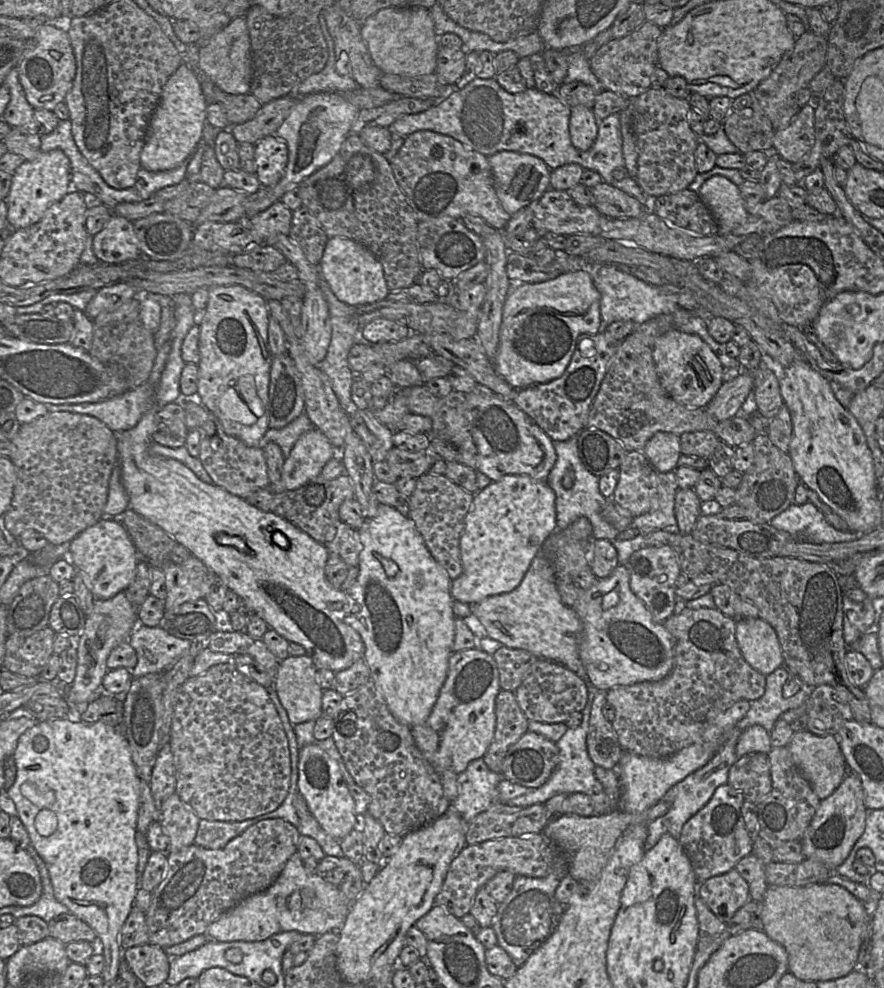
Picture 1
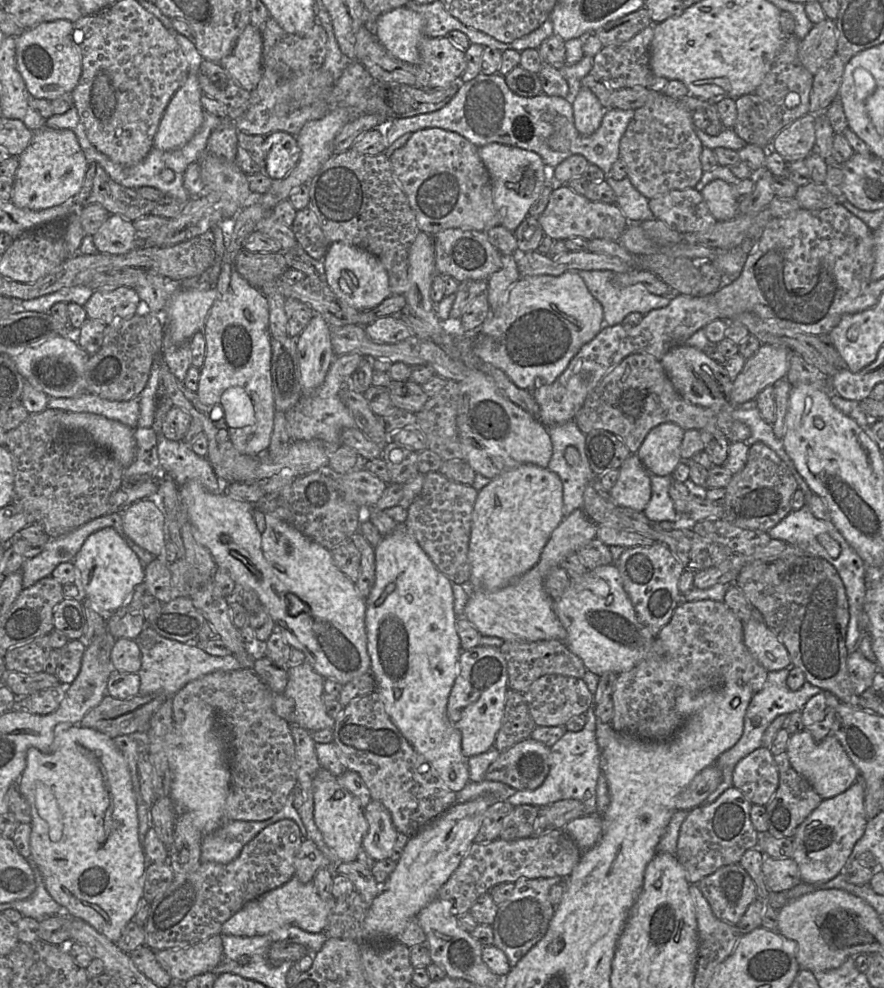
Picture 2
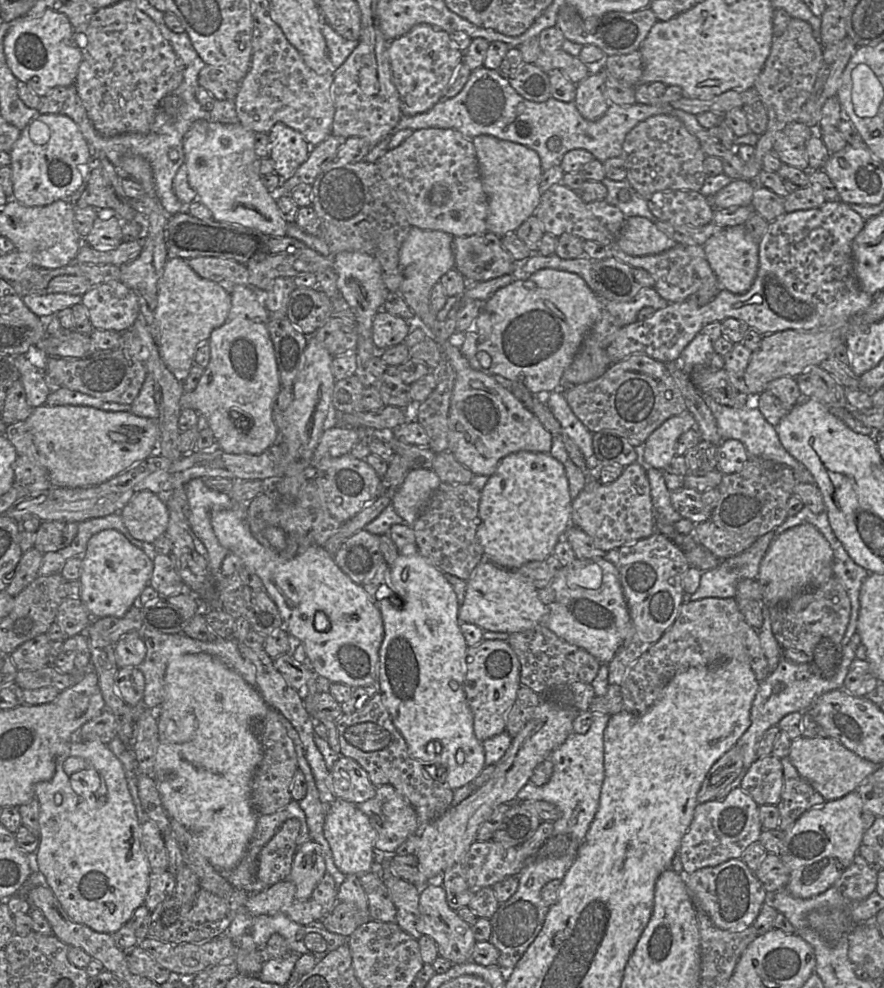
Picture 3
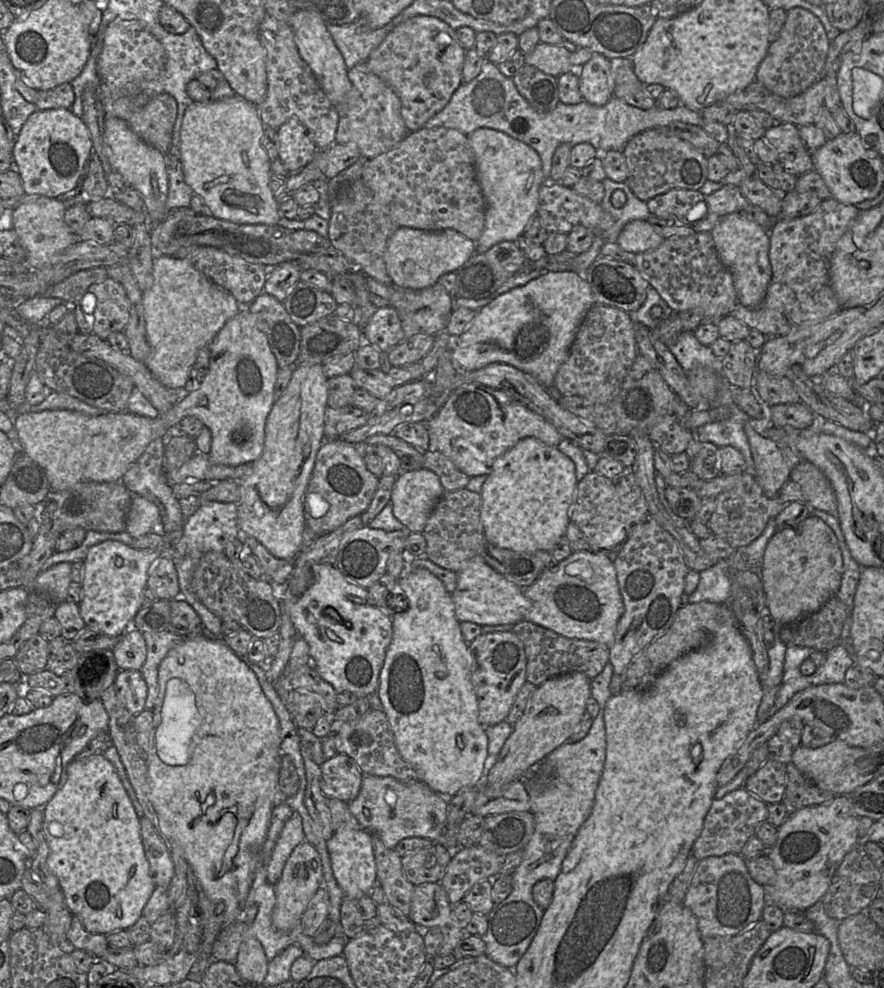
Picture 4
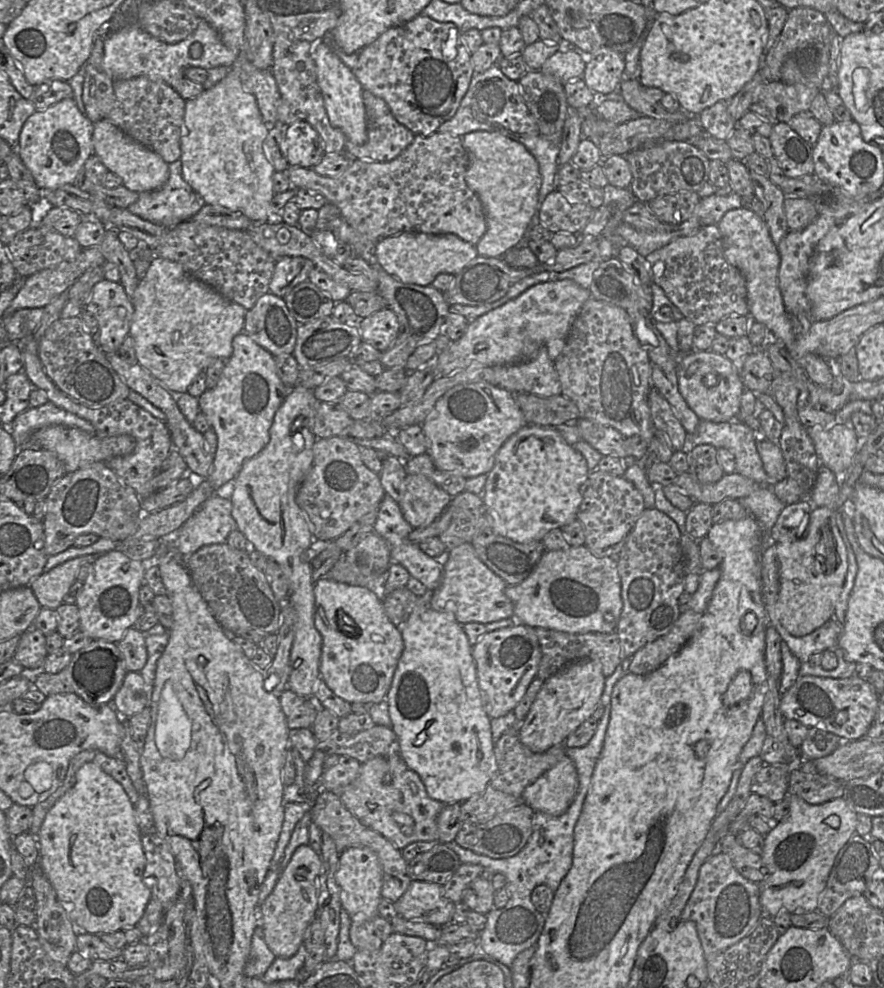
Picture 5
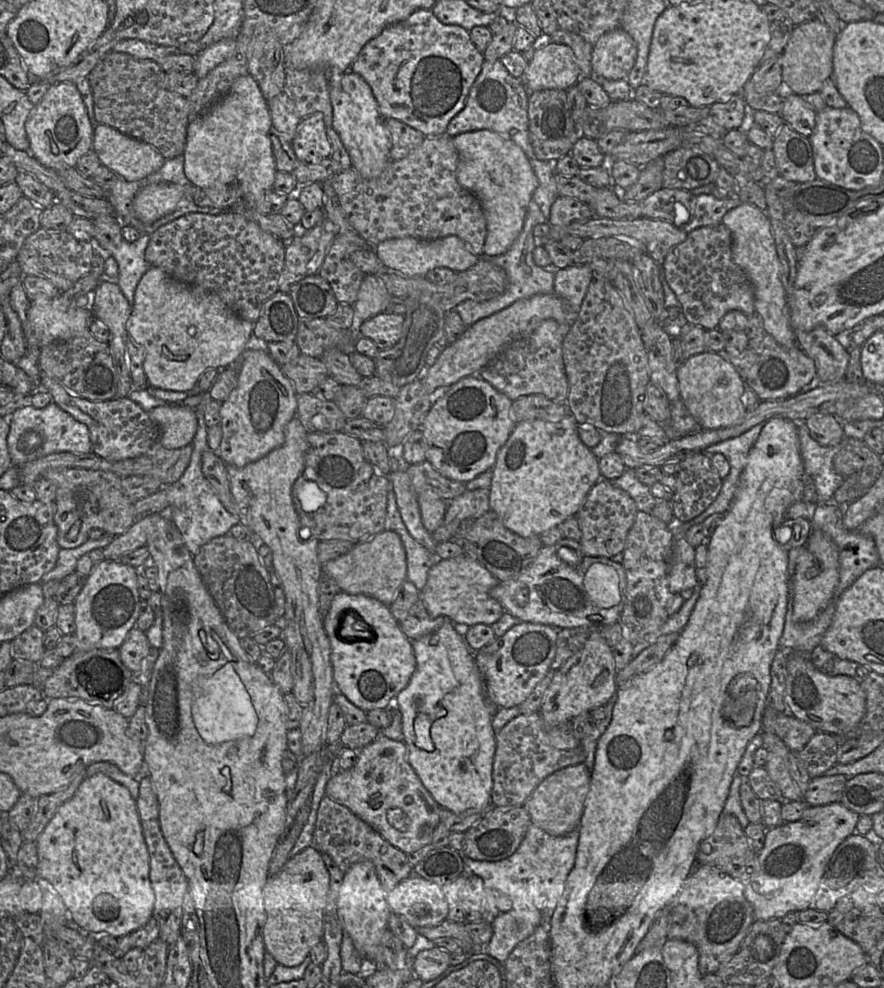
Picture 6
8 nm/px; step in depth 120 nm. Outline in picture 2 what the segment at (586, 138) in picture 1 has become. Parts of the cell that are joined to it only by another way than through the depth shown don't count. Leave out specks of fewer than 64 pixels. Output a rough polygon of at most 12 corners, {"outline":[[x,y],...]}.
{"outline":[[587,87],[571,95],[574,124],[583,136],[600,126],[605,110]]}

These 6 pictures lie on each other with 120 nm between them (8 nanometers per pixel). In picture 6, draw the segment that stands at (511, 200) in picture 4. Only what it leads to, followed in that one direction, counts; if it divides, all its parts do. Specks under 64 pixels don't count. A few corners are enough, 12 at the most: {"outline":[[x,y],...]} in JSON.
{"outline":[[491,130],[453,137],[457,181],[483,209],[481,257],[521,233],[538,179]]}

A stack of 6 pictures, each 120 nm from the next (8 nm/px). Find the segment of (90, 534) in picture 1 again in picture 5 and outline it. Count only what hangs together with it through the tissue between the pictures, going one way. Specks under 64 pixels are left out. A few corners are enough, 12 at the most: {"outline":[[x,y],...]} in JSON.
{"outline":[[101,555],[76,600],[92,640],[118,643],[139,616],[152,556]]}

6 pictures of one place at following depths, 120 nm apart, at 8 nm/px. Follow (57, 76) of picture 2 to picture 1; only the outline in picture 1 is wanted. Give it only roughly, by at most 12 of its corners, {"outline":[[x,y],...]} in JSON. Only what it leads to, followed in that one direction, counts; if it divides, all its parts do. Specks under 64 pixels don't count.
{"outline":[[49,21],[17,68],[34,109],[54,110],[76,76],[67,26]]}

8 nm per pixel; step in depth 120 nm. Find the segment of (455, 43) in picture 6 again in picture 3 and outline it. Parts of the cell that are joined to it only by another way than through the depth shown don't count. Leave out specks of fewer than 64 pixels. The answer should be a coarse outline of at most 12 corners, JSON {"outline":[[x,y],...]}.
{"outline":[[418,24],[388,42],[404,116],[440,102],[464,56]]}

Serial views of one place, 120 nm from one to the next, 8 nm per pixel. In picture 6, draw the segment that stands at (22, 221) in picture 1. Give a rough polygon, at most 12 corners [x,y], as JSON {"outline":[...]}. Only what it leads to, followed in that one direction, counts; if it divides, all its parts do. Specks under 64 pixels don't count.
{"outline":[[75,83],[52,84],[30,111],[29,149],[56,171],[91,149]]}

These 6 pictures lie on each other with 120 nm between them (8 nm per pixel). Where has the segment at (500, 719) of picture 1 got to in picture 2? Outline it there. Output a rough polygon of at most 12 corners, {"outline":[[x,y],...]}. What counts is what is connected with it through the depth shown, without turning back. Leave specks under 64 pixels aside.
{"outline":[[508,689],[494,747],[530,738],[535,726],[523,693]]}

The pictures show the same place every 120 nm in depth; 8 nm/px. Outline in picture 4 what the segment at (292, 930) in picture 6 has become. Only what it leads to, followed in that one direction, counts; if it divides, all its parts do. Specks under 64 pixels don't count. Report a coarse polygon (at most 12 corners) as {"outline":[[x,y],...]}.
{"outline":[[308,841],[298,844],[275,885],[272,924],[301,926],[323,885],[322,862]]}

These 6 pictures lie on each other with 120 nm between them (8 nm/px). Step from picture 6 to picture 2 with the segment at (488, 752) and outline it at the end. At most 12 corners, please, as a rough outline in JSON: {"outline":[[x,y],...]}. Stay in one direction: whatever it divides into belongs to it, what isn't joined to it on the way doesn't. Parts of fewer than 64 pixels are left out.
{"outline":[[405,524],[374,548],[365,627],[393,724],[455,793],[452,582]]}

